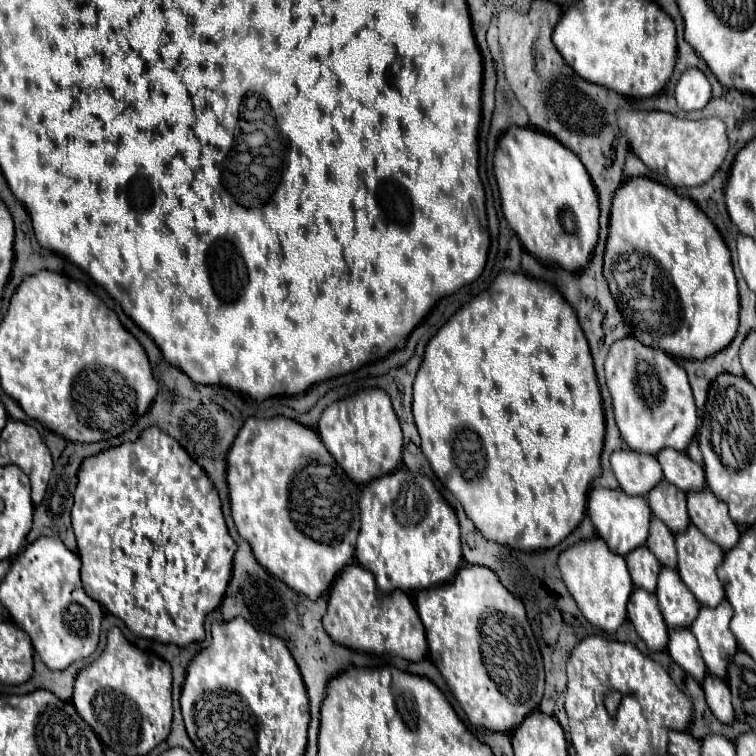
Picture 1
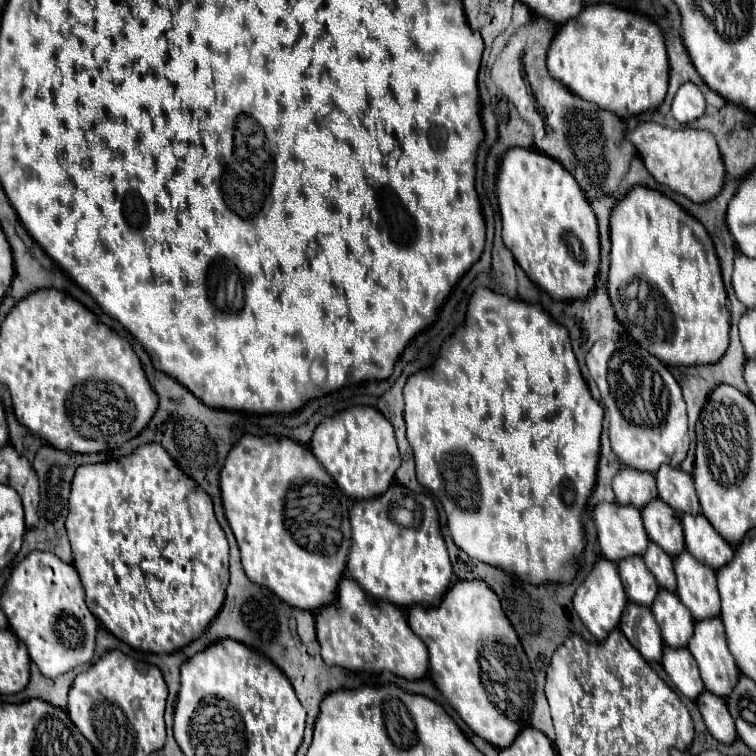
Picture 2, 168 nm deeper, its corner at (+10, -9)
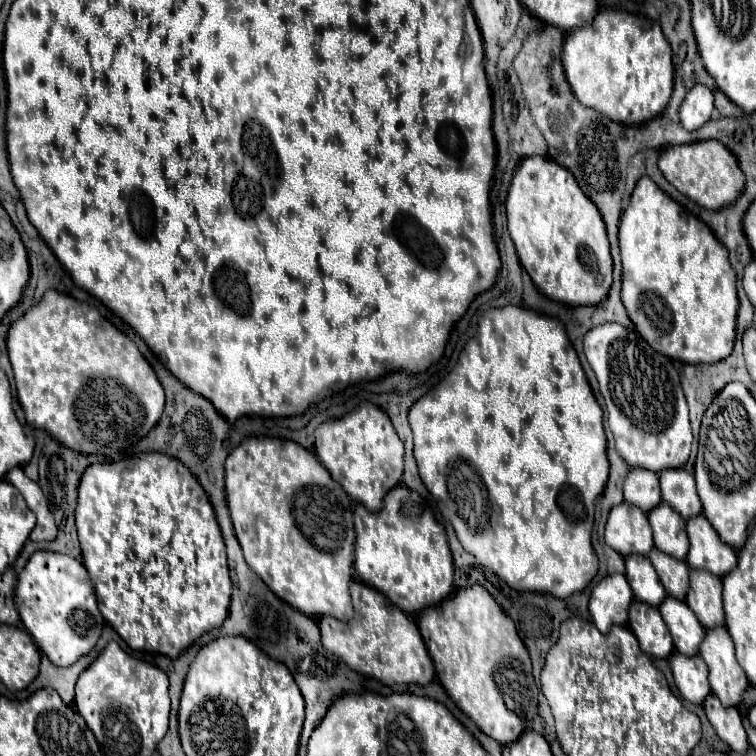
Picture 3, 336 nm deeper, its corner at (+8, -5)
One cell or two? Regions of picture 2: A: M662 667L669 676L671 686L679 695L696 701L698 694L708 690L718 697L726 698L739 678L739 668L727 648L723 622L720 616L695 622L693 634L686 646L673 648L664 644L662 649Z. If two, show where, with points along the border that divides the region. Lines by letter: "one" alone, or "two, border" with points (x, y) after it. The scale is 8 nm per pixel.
A: two, border (686, 646), (696, 663), (700, 679), (706, 689)

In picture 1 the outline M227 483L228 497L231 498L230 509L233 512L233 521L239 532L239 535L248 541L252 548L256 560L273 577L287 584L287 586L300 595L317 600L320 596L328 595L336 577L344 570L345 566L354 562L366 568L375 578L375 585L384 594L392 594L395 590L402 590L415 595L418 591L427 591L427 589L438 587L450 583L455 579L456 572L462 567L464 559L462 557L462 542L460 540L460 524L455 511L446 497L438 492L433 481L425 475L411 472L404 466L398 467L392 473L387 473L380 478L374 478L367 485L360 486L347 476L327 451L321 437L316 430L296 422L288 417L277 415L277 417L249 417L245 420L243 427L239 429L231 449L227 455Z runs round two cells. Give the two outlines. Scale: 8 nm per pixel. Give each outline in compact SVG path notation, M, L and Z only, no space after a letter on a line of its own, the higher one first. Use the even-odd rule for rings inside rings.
M249 415L243 427L239 429L237 437L228 452L227 465L228 497L231 498L230 509L233 512L233 521L239 535L250 544L253 555L259 564L272 574L273 577L277 577L278 580L287 584L294 592L306 596L310 600L314 601L320 596L328 595L340 572L344 570L345 566L355 562L356 537L358 537L360 530L359 499L361 486L356 484L354 480L351 480L346 472L340 468L339 464L335 462L335 459L325 448L316 430L282 415L270 418L252 417Z
M400 466L392 473L361 486L359 511L360 530L356 537L355 562L371 572L378 590L384 594L402 590L415 595L418 591L427 591L455 579L456 572L464 562L460 524L454 509L431 479Z

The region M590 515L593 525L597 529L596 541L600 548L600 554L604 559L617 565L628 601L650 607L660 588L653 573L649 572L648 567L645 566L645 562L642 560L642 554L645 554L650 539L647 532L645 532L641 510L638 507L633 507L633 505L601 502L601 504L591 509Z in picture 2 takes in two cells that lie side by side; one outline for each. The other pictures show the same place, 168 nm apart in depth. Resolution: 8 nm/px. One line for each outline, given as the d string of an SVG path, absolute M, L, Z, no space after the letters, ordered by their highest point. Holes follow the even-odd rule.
M601 502L591 509L591 519L597 529L596 541L600 548L600 554L604 559L618 564L618 561L633 555L642 556L645 554L646 546L650 539L645 532L642 521L641 510L633 505L620 505L616 502Z
M642 556L621 559L617 568L628 601L650 607L660 588L653 573L645 566Z

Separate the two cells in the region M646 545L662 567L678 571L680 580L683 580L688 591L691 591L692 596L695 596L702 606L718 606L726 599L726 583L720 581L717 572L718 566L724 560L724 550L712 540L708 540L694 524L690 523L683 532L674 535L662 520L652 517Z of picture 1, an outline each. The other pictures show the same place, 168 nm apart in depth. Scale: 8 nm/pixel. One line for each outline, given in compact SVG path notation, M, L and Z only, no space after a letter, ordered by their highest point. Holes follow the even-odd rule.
M652 517L646 545L662 567L677 570L675 535L662 520Z
M690 523L690 526L683 532L675 535L677 571L680 580L683 580L688 591L701 603L702 606L714 607L726 599L726 583L720 581L718 576L718 566L723 563L724 550L708 540L707 536L701 533L699 528Z

